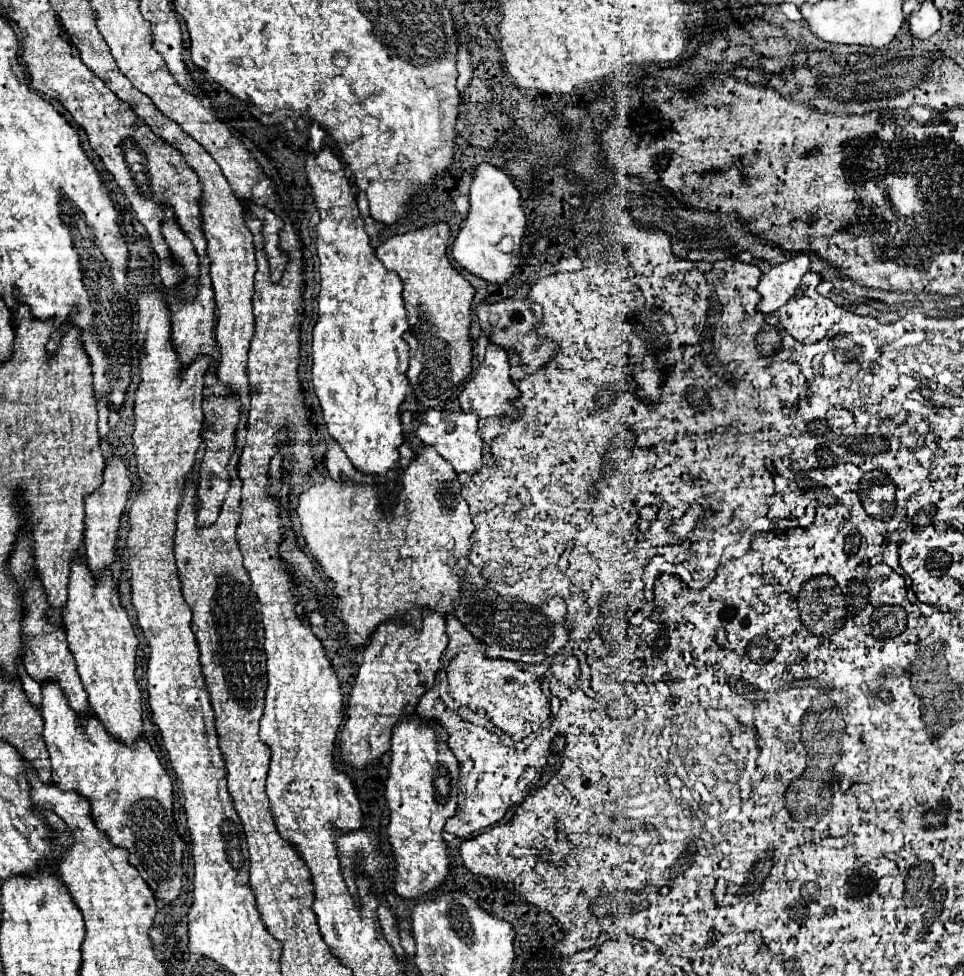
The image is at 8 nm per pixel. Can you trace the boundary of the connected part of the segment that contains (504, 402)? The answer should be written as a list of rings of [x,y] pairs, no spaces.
[[[488,343],[488,351],[486,351],[486,359],[484,365],[480,365],[480,369],[474,369],[474,375],[470,379],[470,383],[466,383],[464,391],[460,393],[460,407],[464,413],[476,413],[480,419],[486,417],[508,417],[512,421],[518,421],[522,417],[522,411],[518,411],[514,407],[512,399],[518,399],[518,389],[510,379],[510,365],[508,365],[508,355],[502,353],[502,349],[498,349],[496,345]]]

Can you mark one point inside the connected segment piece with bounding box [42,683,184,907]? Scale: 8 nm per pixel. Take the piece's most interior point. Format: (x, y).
(130, 794)

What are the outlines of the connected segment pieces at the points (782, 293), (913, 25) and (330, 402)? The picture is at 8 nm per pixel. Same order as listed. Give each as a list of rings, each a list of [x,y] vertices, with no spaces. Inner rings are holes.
[[[798,253],[786,263],[780,263],[772,267],[768,273],[764,273],[758,283],[758,293],[762,297],[756,305],[758,313],[770,315],[778,311],[796,293],[802,275],[808,273],[808,265],[810,259],[804,253]]]
[[[924,1],[918,9],[918,13],[914,13],[910,17],[910,33],[916,39],[928,39],[938,29],[940,29],[940,11],[936,9],[936,5],[932,1]]]
[[[324,147],[320,153],[316,153],[316,157],[308,157],[306,161],[306,173],[308,173],[308,181],[312,185],[312,193],[314,193],[314,201],[316,207],[320,211],[320,223],[318,223],[318,241],[316,241],[316,249],[318,249],[318,257],[320,257],[320,297],[318,297],[318,321],[314,325],[314,333],[312,333],[312,383],[314,383],[314,391],[318,395],[322,413],[324,413],[324,421],[328,427],[328,433],[332,435],[332,439],[342,447],[342,451],[346,453],[346,457],[352,461],[354,469],[360,473],[368,473],[368,475],[386,475],[388,471],[396,471],[398,469],[398,461],[400,461],[400,453],[398,447],[404,443],[404,431],[402,431],[402,423],[400,423],[400,405],[404,403],[406,391],[408,391],[408,377],[406,377],[406,369],[408,369],[408,345],[402,339],[404,331],[408,329],[408,315],[404,309],[404,301],[402,301],[402,283],[398,281],[394,271],[388,271],[378,257],[374,255],[374,249],[370,247],[370,239],[364,233],[364,221],[358,213],[358,205],[356,205],[356,197],[352,195],[352,187],[350,181],[346,179],[346,171],[344,171],[344,163],[334,157],[334,153]]]

